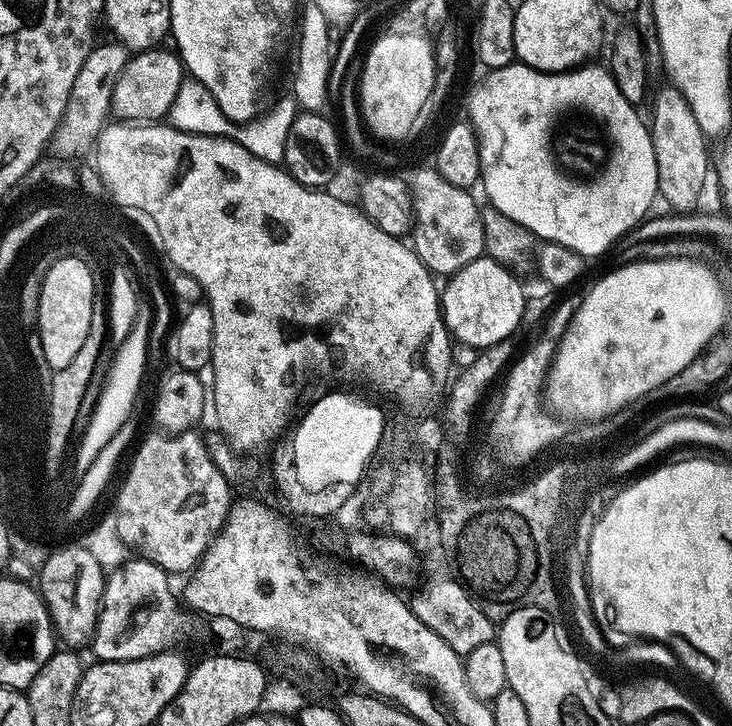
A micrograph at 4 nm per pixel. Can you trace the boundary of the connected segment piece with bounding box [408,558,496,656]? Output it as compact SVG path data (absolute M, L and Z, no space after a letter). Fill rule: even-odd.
M434 558L427 562L426 586L410 599L408 605L411 612L447 642L455 653L465 656L474 650L475 646L491 643L496 636L496 626L480 610L467 587L455 578L452 566L441 560Z

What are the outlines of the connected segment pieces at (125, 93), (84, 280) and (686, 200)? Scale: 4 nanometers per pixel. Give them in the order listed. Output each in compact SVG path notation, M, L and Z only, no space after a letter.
M164 46L145 48L137 51L135 54L129 55L128 64L114 86L111 115L120 122L163 121L168 115L170 106L174 100L178 98L178 92L185 78L186 69L184 65L181 64L179 55L177 55L175 51L169 50L169 52L167 52L167 50L164 49Z
M64 260L56 262L56 268L50 265L41 282L36 327L46 362L52 370L66 366L74 359L90 330L90 314L94 306L93 271L93 267L83 268L77 260Z
M673 86L660 88L651 97L652 100L652 120L650 116L650 131L652 133L652 141L654 142L654 158L658 162L658 192L669 204L672 210L692 210L697 206L696 199L700 196L700 191L704 188L704 183L708 180L708 172L710 176L710 164L708 168L708 145L709 141L704 136L702 130L699 129L697 119L687 104L687 99Z

